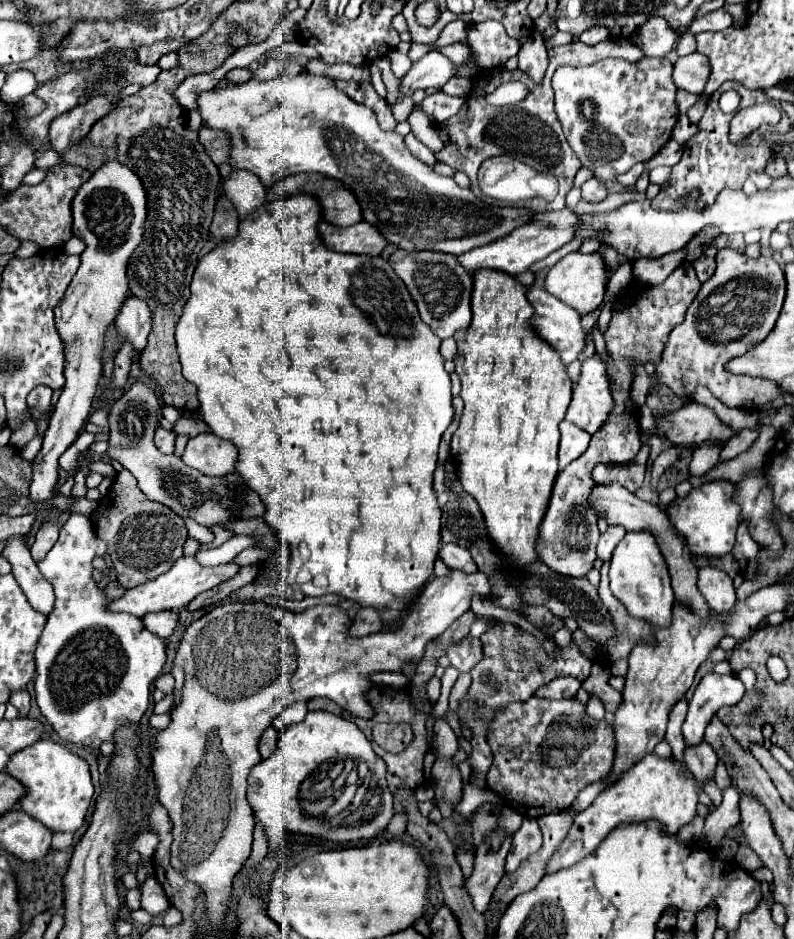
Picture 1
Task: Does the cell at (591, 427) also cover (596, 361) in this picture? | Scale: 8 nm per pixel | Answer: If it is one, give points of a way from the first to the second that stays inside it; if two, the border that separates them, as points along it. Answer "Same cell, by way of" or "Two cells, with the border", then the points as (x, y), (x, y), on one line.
Same cell, by way of (592, 427)

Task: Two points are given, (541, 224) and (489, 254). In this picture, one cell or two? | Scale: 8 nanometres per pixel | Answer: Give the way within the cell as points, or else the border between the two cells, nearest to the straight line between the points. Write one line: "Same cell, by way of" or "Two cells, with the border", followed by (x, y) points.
Same cell, by way of (515, 239)

